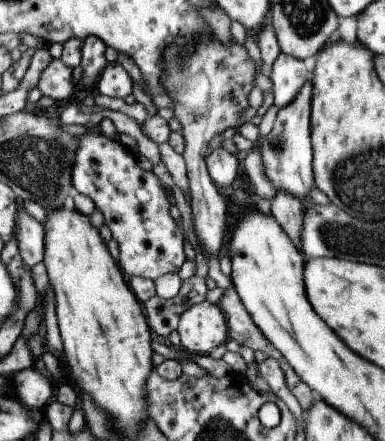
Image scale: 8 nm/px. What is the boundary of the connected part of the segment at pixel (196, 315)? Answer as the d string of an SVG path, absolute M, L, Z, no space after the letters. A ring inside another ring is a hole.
M206 300L193 304L178 319L176 327L180 344L186 354L209 354L227 340L227 324L218 304Z

